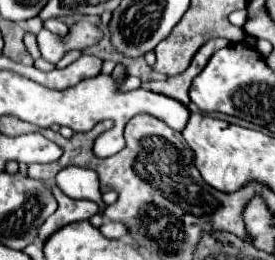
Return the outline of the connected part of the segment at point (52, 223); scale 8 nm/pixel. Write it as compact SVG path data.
M51 185L53 195L57 197L57 211L47 217L47 221L41 225L39 229L39 239L45 241L51 233L55 233L57 229L61 229L63 225L75 223L75 221L87 221L93 215L99 213L99 205L95 201L87 201L87 199L71 199L67 197L57 185Z

